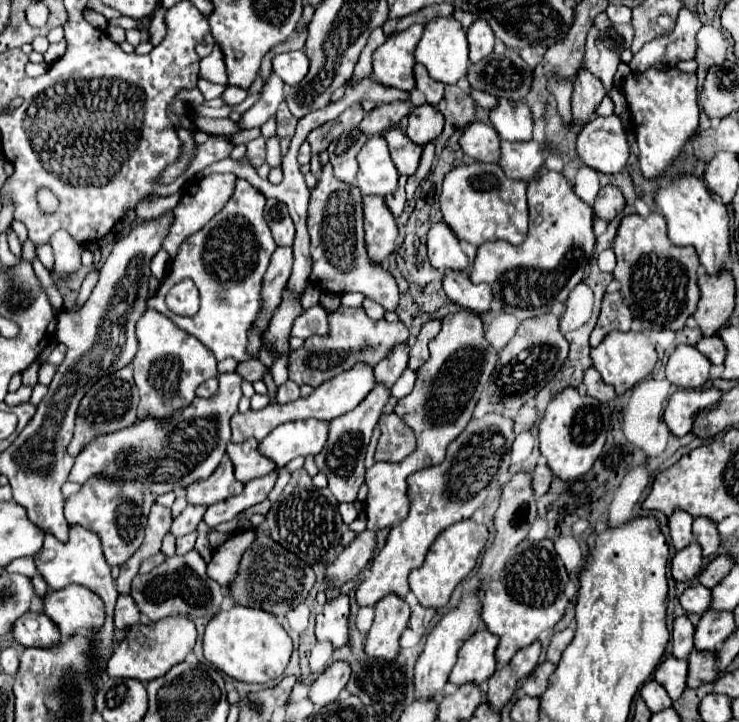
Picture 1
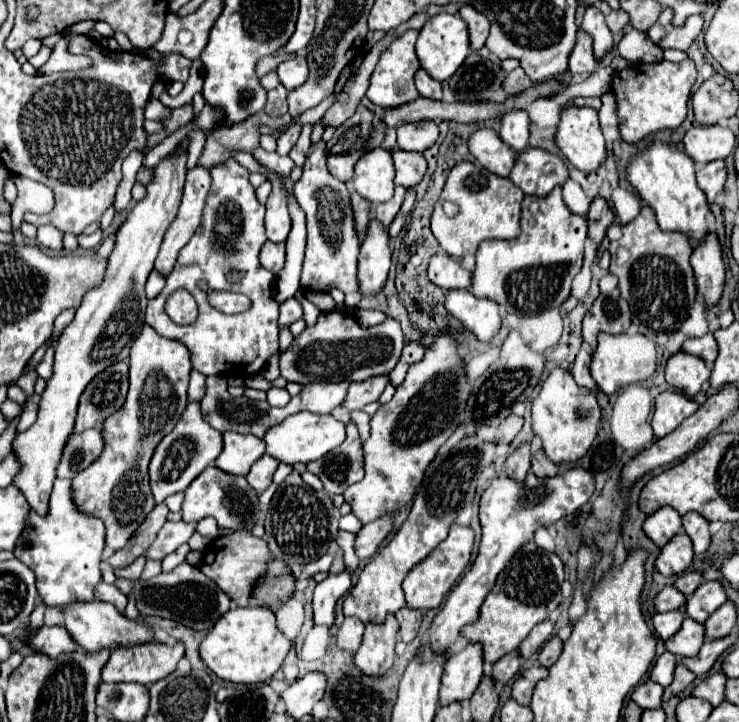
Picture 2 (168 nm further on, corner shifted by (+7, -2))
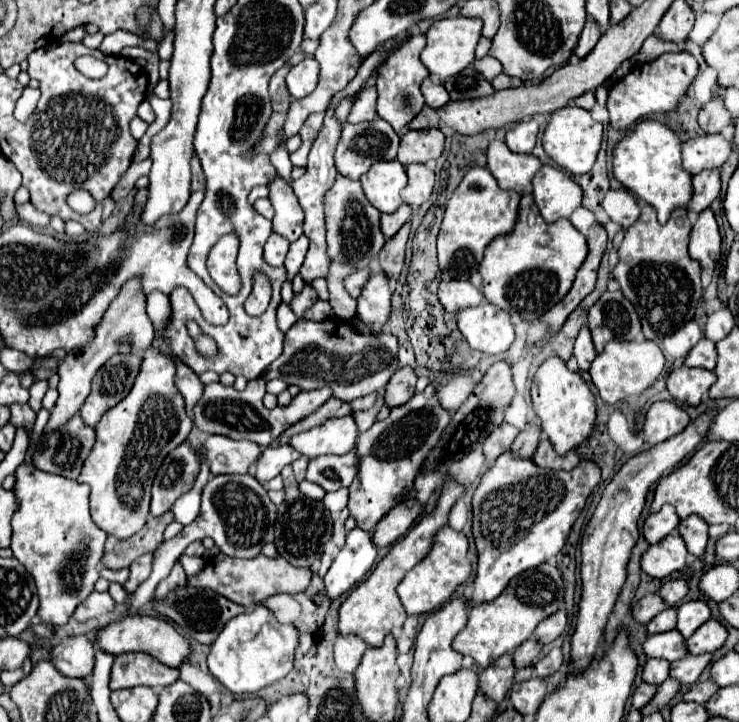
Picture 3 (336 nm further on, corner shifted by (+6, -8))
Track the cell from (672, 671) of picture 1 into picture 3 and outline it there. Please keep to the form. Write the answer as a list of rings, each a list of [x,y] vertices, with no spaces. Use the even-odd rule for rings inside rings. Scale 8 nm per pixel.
[[[648,659],[642,671],[642,679],[652,685],[662,685],[670,675],[670,661],[664,659]]]

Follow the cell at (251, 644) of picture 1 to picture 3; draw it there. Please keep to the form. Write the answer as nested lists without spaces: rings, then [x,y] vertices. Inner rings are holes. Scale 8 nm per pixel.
[[[256,605],[224,625],[208,655],[210,673],[232,693],[256,693],[292,671],[298,631],[276,621],[272,611]]]

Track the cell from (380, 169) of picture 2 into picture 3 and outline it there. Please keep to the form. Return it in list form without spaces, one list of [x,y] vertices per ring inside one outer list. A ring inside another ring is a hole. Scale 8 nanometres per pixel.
[[[378,161],[362,177],[366,199],[380,211],[392,213],[402,205],[400,189],[406,185],[406,171],[400,161]]]

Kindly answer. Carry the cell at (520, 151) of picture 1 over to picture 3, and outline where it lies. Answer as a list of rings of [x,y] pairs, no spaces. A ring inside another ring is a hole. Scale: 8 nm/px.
[[[542,165],[532,179],[532,187],[534,201],[548,223],[560,217],[570,217],[582,201],[580,185],[576,185],[564,171],[550,165]]]

